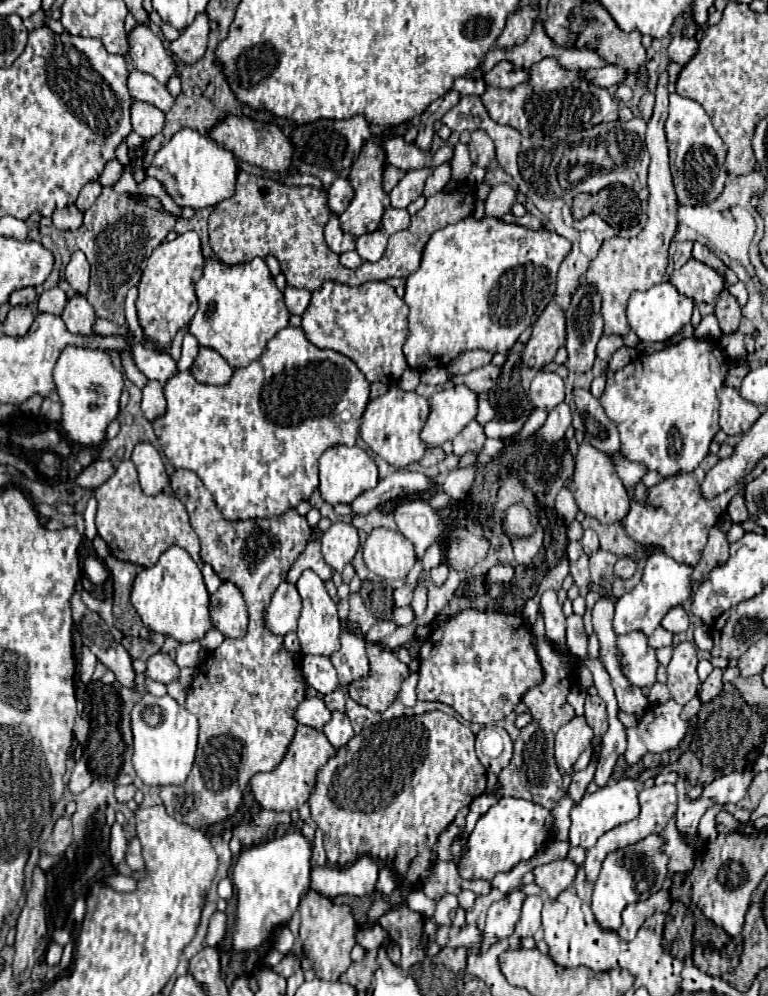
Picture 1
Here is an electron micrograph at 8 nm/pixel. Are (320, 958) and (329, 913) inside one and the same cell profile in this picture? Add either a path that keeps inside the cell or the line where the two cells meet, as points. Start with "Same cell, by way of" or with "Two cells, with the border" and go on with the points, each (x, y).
Same cell, by way of (316, 935)

